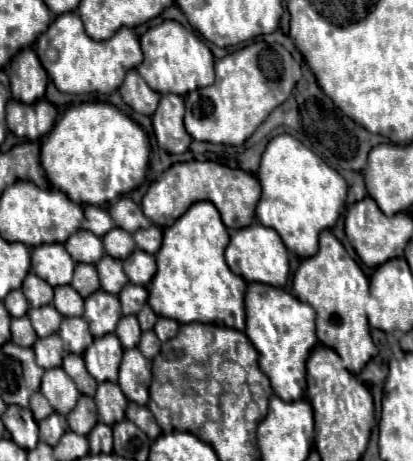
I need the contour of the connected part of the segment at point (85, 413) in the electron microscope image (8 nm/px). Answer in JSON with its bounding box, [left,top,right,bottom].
[66,396,98,436]

